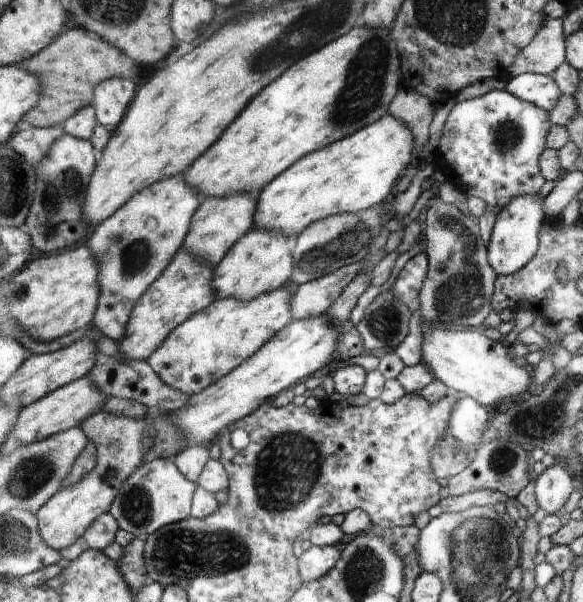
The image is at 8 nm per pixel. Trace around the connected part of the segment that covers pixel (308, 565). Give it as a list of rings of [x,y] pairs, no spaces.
[[[312,545],[299,556],[299,576],[303,582],[317,580],[329,572],[341,558],[341,549],[338,546],[320,547]]]

